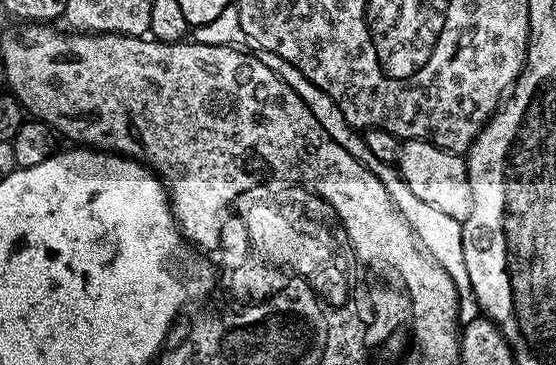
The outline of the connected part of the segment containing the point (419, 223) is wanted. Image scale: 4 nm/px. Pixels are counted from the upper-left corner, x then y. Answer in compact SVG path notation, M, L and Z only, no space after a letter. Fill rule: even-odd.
M260 50L258 57L262 60L262 64L266 64L266 68L270 68L270 72L277 74L287 86L294 88L294 92L298 92L298 96L304 101L306 108L310 108L310 112L314 112L314 120L318 120L318 124L322 124L322 128L326 128L326 132L330 136L330 140L334 140L334 144L342 144L342 148L346 148L346 152L350 152L350 156L354 156L354 160L367 164L368 170L374 172L374 176L378 176L382 188L386 188L386 192L390 192L390 200L394 200L398 212L402 212L402 216L406 216L410 228L416 234L417 242L442 269L446 270L446 276L450 276L450 280L454 280L460 299L471 299L472 285L470 276L466 272L466 256L462 253L461 222L454 220L454 216L446 216L446 212L440 211L439 208L425 204L410 189L410 184L406 184L406 180L400 178L399 169L395 165L373 160L370 148L364 142L364 134L353 130L352 125L346 120L346 116L342 116L338 104L334 104L334 100L330 100L330 96L326 96L326 92L322 92L322 88L318 88L318 84L306 80L306 76L302 76L302 72L298 72L298 68L294 68L294 64L282 60L282 56L274 56L274 52L269 50Z

